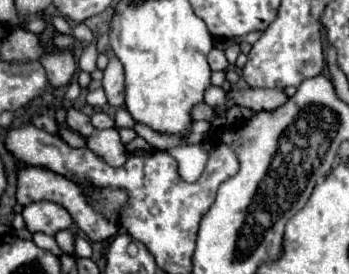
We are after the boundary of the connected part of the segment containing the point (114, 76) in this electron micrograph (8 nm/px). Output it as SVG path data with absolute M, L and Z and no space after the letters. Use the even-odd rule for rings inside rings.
M110 56L110 64L104 70L102 88L108 96L108 104L116 108L124 106L124 68L116 56Z

